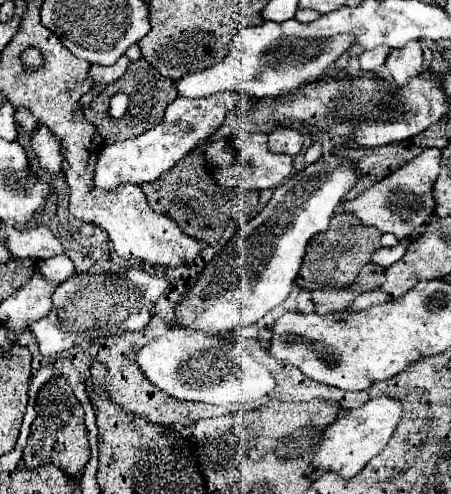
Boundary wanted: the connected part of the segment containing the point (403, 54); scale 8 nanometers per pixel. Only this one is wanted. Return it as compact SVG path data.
M419 40L409 42L399 50L391 50L385 68L397 86L403 86L413 74L423 72L423 44Z

